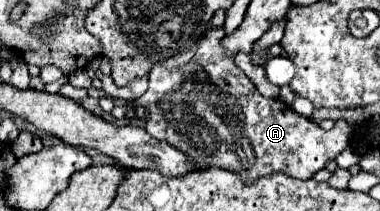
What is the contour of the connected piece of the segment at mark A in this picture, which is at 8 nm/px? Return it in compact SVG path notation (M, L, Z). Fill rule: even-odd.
M223 29L209 31L201 43L197 55L183 67L165 69L153 67L149 73L149 89L137 101L147 109L147 131L151 137L181 149L197 165L199 169L221 167L231 173L237 173L243 181L257 181L261 177L271 177L271 173L287 173L295 179L309 179L319 169L325 167L329 159L335 159L345 147L349 139L349 125L345 121L337 121L333 129L325 131L315 121L291 111L291 107L279 99L263 97L251 79L233 63L233 57L225 53L221 47L221 39L225 37Z

